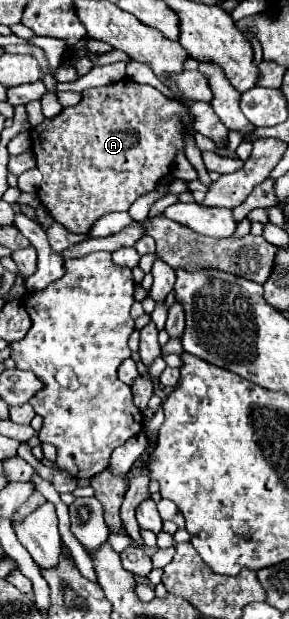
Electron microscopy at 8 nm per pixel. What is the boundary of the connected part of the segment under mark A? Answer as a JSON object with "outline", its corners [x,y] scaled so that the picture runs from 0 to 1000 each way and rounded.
{"outline":[[[433,126],[377,139],[294,145],[287,162],[266,171],[218,174],[190,194],[156,194],[135,216],[128,207],[107,207],[107,239],[128,271],[149,281],[149,294],[128,310],[149,336],[260,378],[308,375],[322,362],[377,342],[439,342],[481,317],[529,310],[543,294],[592,278],[612,242],[633,242],[640,207],[661,207],[647,174],[612,162],[571,158],[529,139]]]}

